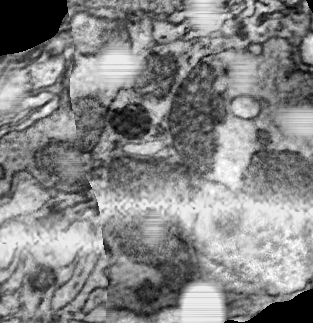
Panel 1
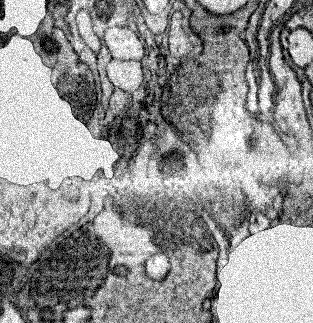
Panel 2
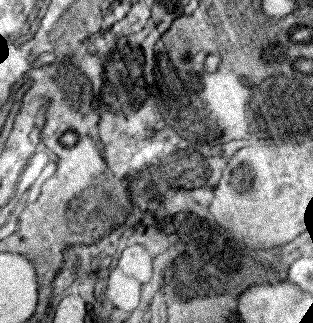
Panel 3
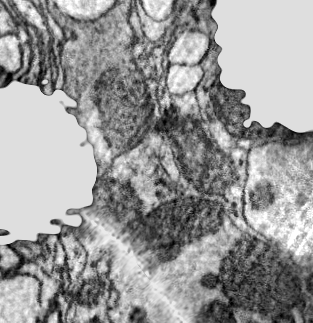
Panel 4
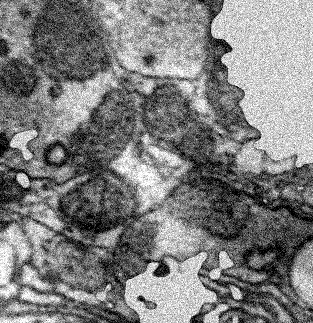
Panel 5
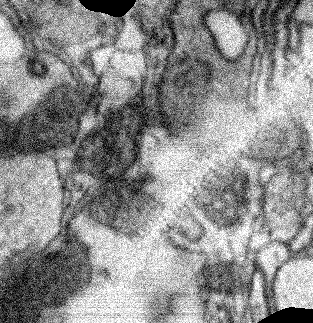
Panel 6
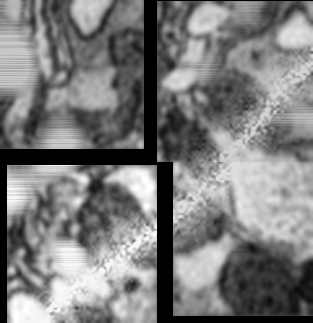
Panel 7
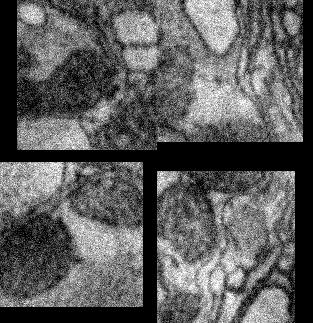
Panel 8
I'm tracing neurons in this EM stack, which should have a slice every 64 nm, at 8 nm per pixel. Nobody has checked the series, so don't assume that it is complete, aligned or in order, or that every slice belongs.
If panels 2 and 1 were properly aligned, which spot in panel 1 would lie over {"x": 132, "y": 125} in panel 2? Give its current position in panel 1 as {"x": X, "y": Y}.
{"x": 116, "y": 175}

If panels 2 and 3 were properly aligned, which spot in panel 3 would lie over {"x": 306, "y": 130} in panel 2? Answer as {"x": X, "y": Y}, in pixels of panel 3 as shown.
{"x": 17, "y": 118}

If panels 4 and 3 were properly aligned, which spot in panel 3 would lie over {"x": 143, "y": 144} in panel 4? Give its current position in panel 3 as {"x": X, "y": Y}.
{"x": 115, "y": 156}

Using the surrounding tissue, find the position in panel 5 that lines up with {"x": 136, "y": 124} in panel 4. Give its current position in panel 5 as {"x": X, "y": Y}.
{"x": 195, "y": 195}

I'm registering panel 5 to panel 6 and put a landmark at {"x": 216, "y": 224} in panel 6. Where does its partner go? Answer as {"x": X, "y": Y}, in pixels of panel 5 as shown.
{"x": 62, "y": 192}

